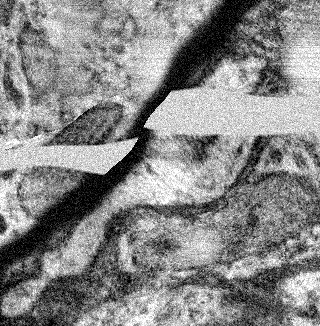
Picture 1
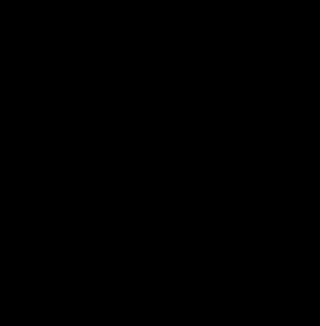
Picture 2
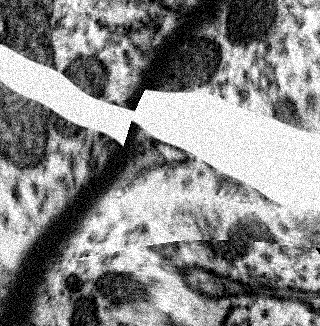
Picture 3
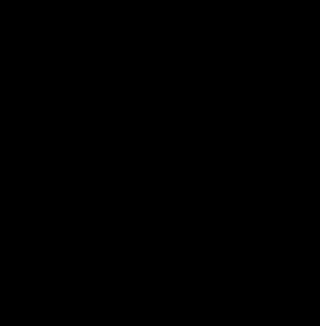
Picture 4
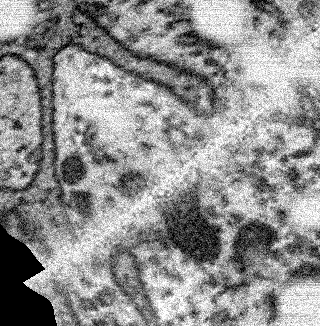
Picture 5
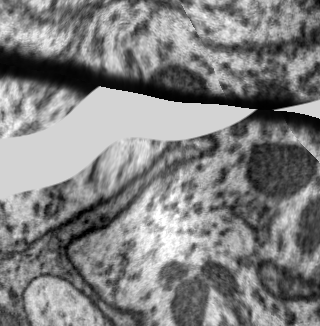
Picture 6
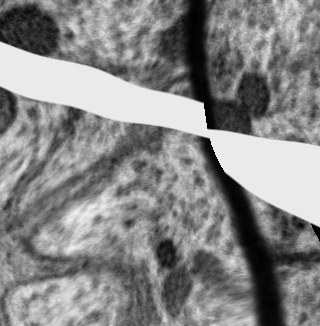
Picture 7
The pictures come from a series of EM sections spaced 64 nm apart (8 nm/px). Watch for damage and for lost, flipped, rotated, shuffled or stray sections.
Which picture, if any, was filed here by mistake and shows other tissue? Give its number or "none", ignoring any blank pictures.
1

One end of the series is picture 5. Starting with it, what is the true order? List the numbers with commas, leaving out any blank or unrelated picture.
5, 7, 6, 3

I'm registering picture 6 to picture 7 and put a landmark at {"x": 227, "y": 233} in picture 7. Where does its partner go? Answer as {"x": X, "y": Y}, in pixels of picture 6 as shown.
{"x": 235, "y": 250}

